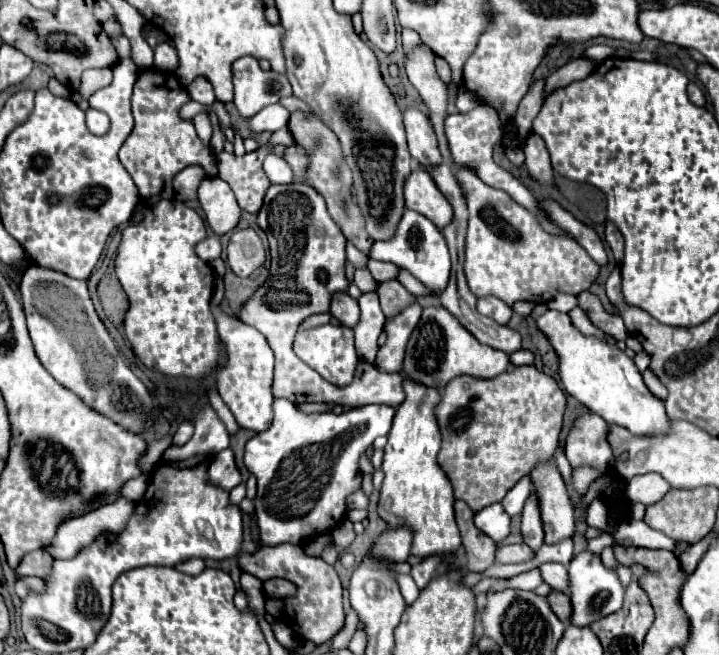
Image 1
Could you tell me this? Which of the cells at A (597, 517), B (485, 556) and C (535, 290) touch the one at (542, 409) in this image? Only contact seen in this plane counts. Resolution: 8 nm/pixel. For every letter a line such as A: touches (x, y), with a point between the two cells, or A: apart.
A: apart
B: touches (467, 504)
C: apart

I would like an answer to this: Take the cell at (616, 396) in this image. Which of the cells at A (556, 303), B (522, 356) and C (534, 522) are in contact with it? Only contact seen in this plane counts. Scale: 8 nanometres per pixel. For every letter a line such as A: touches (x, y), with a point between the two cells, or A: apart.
A: touches (558, 311)
B: apart
C: apart

